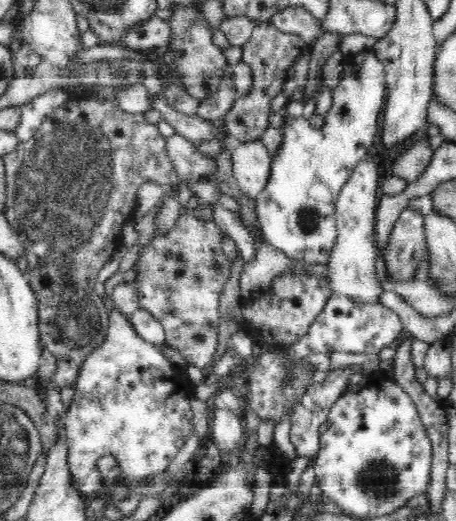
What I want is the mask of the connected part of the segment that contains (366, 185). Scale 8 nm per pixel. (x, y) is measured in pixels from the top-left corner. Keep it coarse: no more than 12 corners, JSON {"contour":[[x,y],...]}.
{"contour":[[364,159],[335,201],[332,295],[379,303],[378,167]]}

